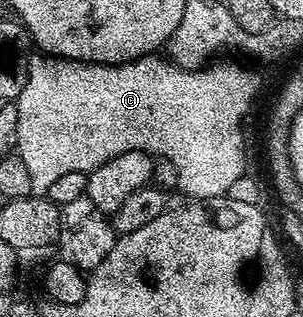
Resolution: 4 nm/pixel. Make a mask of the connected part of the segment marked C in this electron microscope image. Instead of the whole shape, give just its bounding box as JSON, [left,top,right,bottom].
[17,53,259,201]

